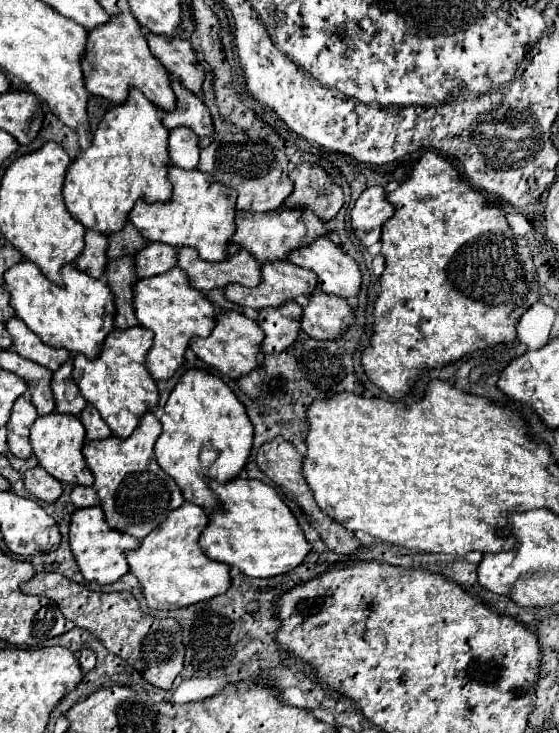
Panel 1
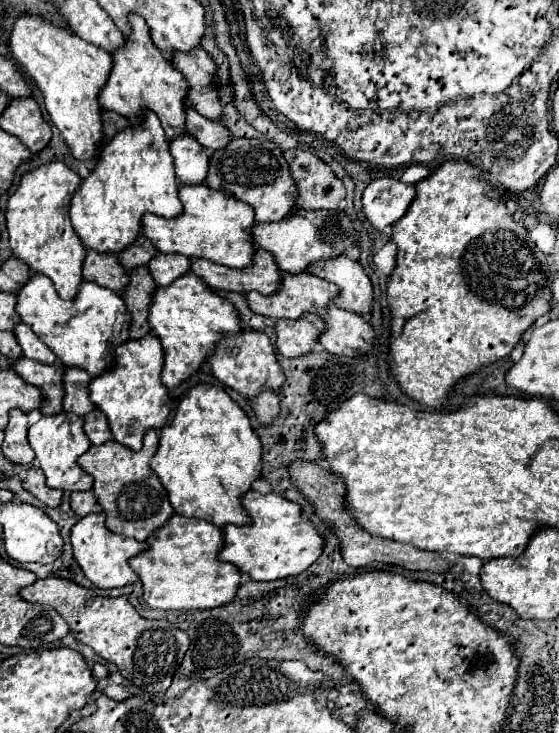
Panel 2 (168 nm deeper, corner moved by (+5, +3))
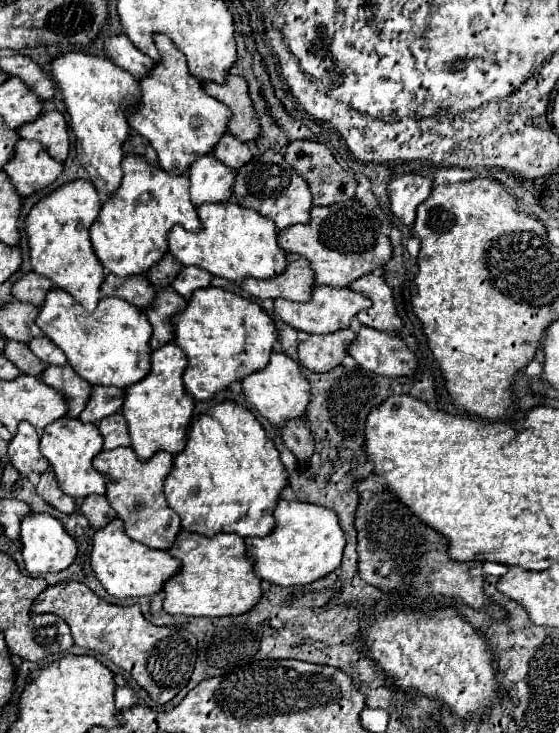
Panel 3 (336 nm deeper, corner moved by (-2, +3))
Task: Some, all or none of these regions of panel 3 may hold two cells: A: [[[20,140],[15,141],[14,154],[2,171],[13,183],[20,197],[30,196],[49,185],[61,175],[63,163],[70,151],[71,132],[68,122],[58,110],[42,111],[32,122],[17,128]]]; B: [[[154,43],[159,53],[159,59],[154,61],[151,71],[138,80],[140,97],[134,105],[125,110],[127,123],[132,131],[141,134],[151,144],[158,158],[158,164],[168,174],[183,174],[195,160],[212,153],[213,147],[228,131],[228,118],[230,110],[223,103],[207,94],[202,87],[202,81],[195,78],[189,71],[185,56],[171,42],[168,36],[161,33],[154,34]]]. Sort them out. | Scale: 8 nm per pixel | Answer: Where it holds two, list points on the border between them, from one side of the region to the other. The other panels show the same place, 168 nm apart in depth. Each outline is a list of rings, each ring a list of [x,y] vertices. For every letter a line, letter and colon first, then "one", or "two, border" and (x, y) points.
A: two, border (20, 138), (37, 140), (53, 158), (61, 162)
B: one

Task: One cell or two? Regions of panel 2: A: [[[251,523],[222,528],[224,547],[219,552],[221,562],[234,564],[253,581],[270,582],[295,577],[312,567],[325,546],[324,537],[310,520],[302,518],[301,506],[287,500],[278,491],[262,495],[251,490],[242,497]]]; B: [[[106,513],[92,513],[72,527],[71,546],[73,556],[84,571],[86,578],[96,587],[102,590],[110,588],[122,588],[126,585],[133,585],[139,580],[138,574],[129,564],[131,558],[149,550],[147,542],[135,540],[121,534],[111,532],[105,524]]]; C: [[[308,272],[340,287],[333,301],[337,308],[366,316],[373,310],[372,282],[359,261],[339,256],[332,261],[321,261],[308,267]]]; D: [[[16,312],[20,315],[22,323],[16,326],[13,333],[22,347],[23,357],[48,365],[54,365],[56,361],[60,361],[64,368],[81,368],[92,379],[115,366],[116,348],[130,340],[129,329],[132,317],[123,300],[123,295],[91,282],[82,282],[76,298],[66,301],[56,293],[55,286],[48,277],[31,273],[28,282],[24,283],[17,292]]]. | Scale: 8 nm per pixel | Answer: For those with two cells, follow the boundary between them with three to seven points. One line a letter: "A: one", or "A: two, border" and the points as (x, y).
A: one
B: one
C: one
D: two, border (22, 323), (25, 323), (51, 350), (57, 360)

